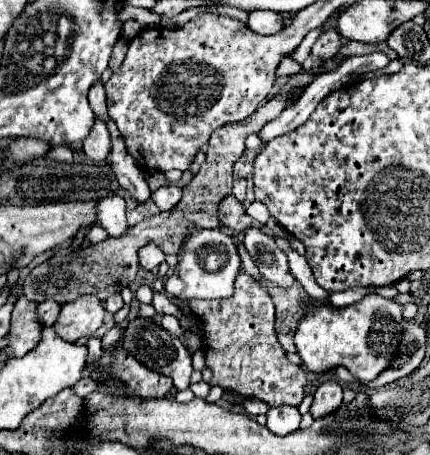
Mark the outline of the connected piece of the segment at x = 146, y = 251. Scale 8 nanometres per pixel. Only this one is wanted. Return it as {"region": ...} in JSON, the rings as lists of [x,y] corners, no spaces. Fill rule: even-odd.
{"region":[[[145,245],[145,247],[139,251],[139,265],[141,265],[145,271],[151,271],[153,267],[161,265],[163,261],[165,261],[165,253],[163,253],[159,247]]]}

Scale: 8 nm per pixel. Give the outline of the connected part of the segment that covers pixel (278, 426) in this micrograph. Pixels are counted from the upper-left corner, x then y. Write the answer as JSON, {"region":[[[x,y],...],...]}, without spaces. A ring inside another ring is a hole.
{"region":[[[281,405],[267,411],[267,429],[281,437],[293,433],[299,427],[299,421],[301,421],[301,413],[297,411],[297,407]]]}

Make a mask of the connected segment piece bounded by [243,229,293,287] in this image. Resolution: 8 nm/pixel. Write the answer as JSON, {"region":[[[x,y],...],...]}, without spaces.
{"region":[[[249,229],[243,237],[243,243],[251,259],[257,263],[263,279],[279,287],[293,285],[293,275],[287,265],[287,255],[279,247],[275,247],[275,241],[271,237],[265,237],[265,233],[259,229]]]}

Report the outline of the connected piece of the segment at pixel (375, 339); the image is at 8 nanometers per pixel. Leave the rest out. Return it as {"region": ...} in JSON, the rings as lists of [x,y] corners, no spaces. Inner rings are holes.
{"region":[[[367,295],[363,301],[343,309],[333,309],[315,301],[309,303],[307,309],[309,315],[299,323],[295,333],[295,345],[309,371],[327,373],[333,371],[333,367],[345,367],[367,383],[389,365],[389,359],[397,349],[397,339],[401,339],[401,303],[381,295]]]}

